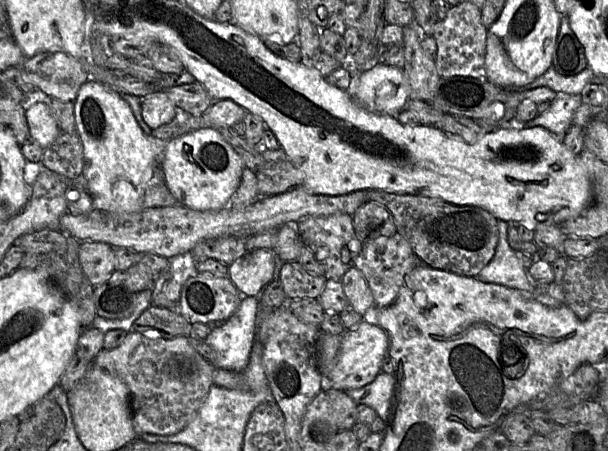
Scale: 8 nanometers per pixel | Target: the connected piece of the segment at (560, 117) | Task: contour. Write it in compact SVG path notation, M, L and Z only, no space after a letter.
M557 93L550 108L543 114L538 114L536 118L528 122L522 122L513 118L508 122L500 124L500 127L514 130L544 127L550 130L557 138L563 140L572 126L574 113L582 103L580 94Z

